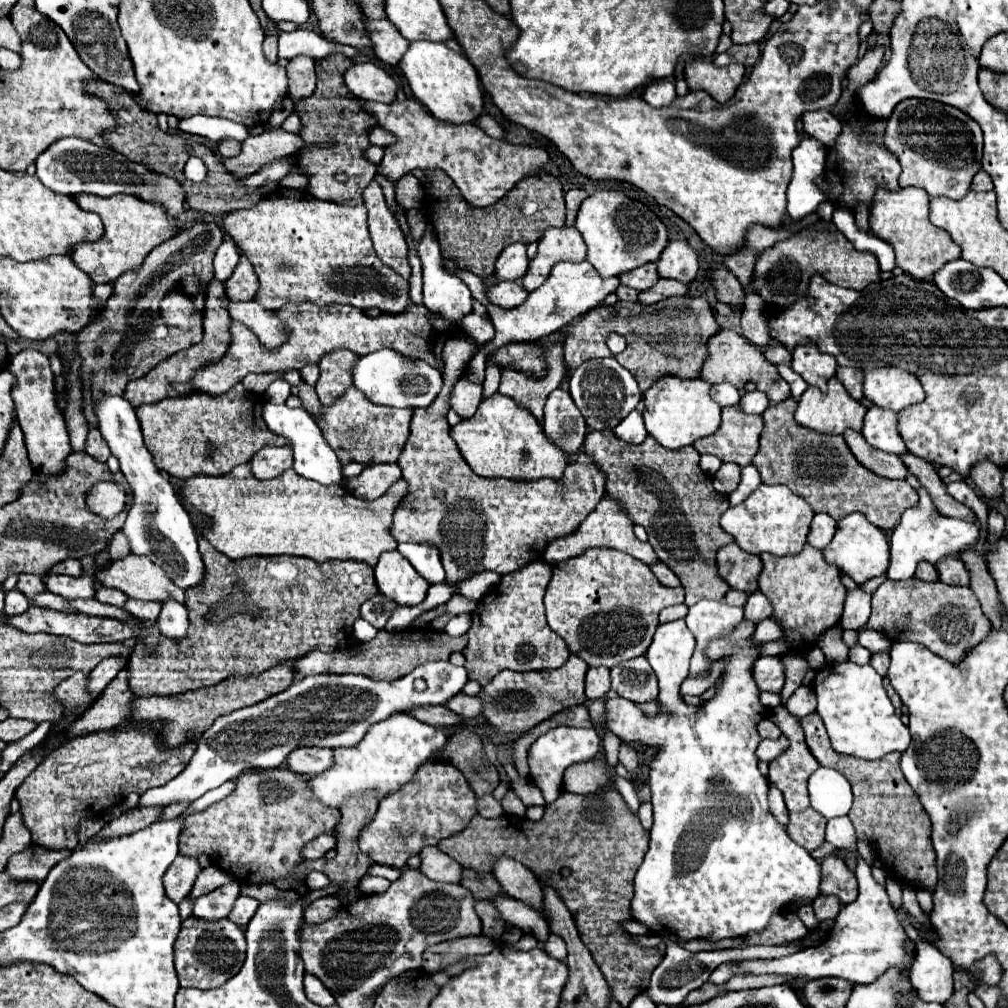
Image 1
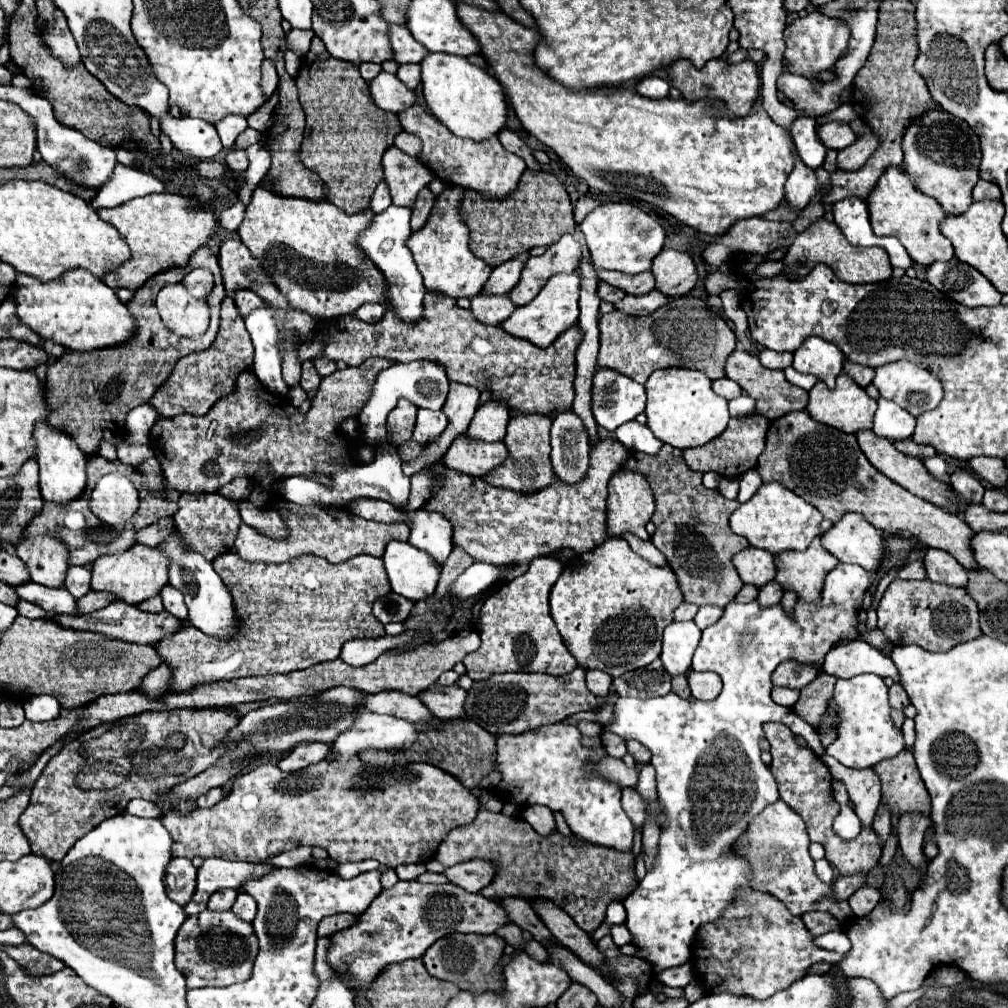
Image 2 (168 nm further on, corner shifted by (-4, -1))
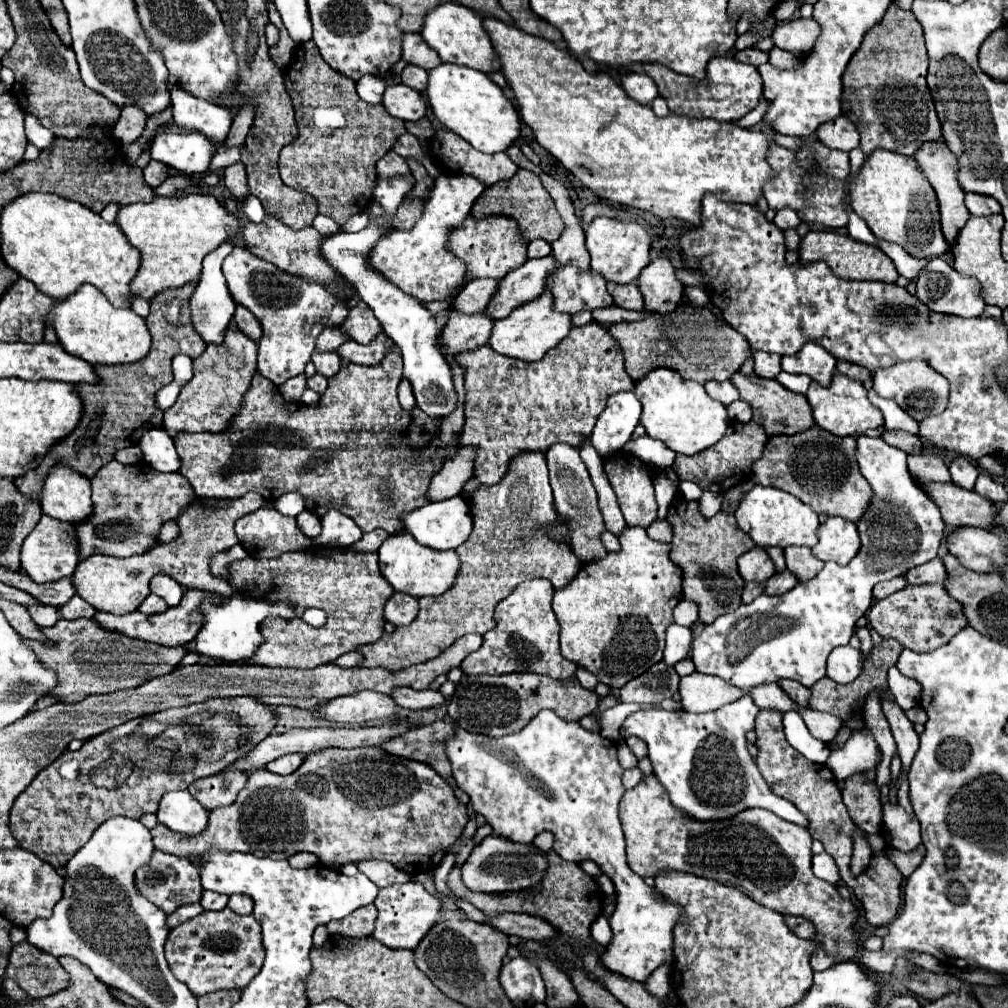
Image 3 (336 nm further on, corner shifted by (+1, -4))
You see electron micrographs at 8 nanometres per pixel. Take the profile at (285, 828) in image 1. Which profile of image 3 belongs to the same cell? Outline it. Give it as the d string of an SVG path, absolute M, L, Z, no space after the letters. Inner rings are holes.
M359 747L323 749L319 753L311 753L305 757L303 765L287 777L279 777L267 769L253 771L245 789L239 793L233 805L211 811L209 827L201 835L185 837L169 831L163 825L157 825L151 829L151 837L155 849L179 857L197 859L209 847L255 853L257 857L273 859L289 859L299 851L309 851L317 855L325 865L345 865L361 859L383 859L409 875L417 875L423 871L435 871L439 867L441 859L457 841L465 825L467 807L457 803L451 785L441 775L437 775L433 767L395 755L391 757L387 751L381 751L381 747Z

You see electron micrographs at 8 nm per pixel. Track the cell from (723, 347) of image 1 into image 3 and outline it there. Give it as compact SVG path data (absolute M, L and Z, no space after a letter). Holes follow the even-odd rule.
M735 373L731 377L731 383L739 389L741 399L747 401L753 407L753 421L761 423L761 427L765 429L765 433L769 437L773 437L773 435L795 435L795 433L807 431L809 427L815 425L807 397L785 389L775 379L763 379L763 377L757 377L757 375L745 377L741 373Z

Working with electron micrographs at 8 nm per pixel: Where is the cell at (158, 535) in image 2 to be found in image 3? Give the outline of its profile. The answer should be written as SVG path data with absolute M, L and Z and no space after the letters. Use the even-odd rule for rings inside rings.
M167 521L163 527L161 527L161 533L159 533L159 541L161 543L169 543L173 539L177 539L177 533L179 533L179 527L175 521Z

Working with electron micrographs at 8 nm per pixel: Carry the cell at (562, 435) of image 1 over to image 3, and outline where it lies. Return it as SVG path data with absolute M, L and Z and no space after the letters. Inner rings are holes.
M555 443L547 453L547 467L549 467L549 479L553 487L555 507L559 517L569 525L571 531L571 549L575 557L583 563L603 559L609 551L601 543L601 533L605 531L605 521L601 519L601 509L597 505L597 491L591 483L591 477L587 473L587 467L583 459L577 455L577 449L565 443Z

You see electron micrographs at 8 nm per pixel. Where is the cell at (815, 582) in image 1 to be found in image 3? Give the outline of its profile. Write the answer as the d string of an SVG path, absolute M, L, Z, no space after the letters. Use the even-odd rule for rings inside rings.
M797 545L785 547L785 561L787 569L793 571L801 583L813 579L813 575L817 575L823 569L823 561L819 561L809 547L797 547Z

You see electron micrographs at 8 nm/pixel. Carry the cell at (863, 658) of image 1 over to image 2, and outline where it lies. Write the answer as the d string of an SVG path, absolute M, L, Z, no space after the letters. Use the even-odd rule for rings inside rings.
M854 640L850 644L834 646L826 654L822 670L836 678L852 678L866 672L878 676L890 676L892 680L898 678L898 670L894 662L882 652L868 646L864 640Z

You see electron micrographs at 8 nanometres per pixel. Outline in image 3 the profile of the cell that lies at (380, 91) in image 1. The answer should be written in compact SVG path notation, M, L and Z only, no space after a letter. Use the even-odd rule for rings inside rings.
M397 83L389 85L383 95L385 109L403 121L419 121L427 113L427 103L421 93L411 91L411 87Z

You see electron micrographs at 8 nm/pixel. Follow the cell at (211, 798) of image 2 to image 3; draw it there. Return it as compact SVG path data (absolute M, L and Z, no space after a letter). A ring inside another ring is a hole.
M225 771L217 775L209 775L207 779L195 779L193 785L189 785L189 793L207 809L213 811L217 807L231 805L239 791L245 787L247 775L241 775L239 771Z

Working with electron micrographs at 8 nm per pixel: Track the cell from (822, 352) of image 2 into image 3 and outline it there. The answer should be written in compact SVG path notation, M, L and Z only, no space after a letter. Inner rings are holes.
M805 343L797 355L783 357L781 365L783 365L783 371L787 373L803 373L803 375L809 375L813 381L817 381L819 385L829 387L831 377L835 373L837 359L821 345Z

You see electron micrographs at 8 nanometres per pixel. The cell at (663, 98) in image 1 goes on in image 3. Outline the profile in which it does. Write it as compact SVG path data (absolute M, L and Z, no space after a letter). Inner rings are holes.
M627 73L627 75L623 75L621 87L633 101L637 101L641 105L649 105L657 97L657 87L655 87L653 79L645 73Z

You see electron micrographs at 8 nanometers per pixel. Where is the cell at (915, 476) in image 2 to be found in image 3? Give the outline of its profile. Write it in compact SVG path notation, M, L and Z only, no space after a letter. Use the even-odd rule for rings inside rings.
M929 483L925 493L941 509L943 521L953 529L965 525L989 529L997 525L997 505L977 495L977 491L965 491L953 483Z

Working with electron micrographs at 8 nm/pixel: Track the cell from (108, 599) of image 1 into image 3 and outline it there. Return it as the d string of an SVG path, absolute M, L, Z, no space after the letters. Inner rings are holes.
M75 595L75 597L71 597L71 601L67 601L59 609L59 613L61 613L63 619L71 619L73 621L73 619L81 619L81 617L93 617L95 609L85 599L81 599L79 595Z

